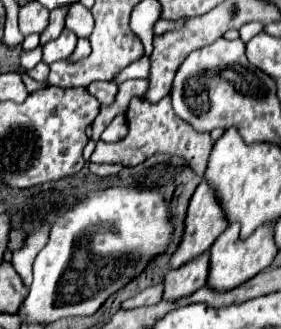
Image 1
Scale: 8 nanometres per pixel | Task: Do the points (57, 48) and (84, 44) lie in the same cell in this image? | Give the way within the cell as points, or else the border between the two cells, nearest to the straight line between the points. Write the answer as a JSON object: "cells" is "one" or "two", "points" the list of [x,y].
{"cells":"two","points":[[68,60],[68,57],[74,52],[74,49],[77,45],[77,41],[79,39]]}

